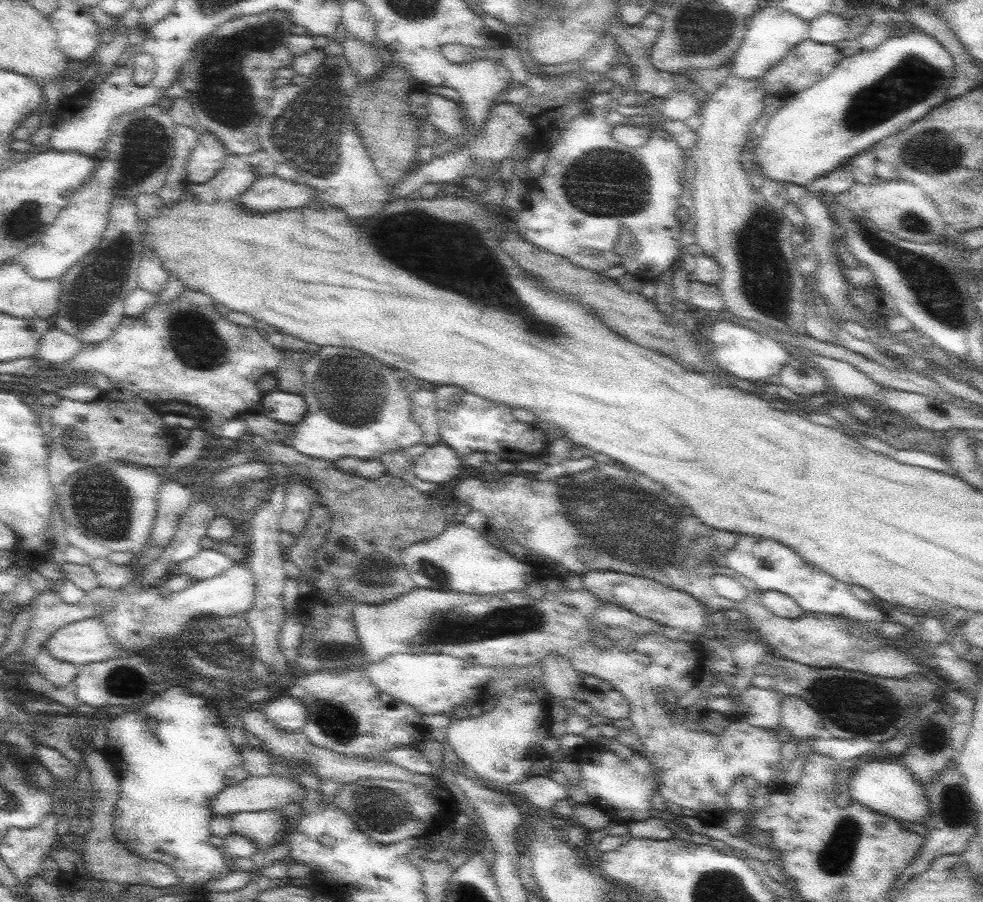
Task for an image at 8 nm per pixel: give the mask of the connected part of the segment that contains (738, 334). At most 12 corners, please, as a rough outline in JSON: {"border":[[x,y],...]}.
{"border":[[716,322],[709,336],[723,372],[776,380],[790,351],[746,326]]}

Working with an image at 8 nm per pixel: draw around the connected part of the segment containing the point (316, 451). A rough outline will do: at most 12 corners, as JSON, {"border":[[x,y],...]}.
{"border":[[354,347],[303,366],[304,456],[335,462],[423,440],[400,372]]}

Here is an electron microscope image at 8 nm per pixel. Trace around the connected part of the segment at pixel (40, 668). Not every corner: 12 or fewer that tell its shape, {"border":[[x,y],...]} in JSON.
{"border":[[41,646],[36,672],[57,687],[73,686],[74,664]]}

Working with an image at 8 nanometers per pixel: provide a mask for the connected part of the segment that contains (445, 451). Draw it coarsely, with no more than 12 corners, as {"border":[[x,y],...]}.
{"border":[[441,440],[416,458],[420,480],[458,481],[463,465]]}

